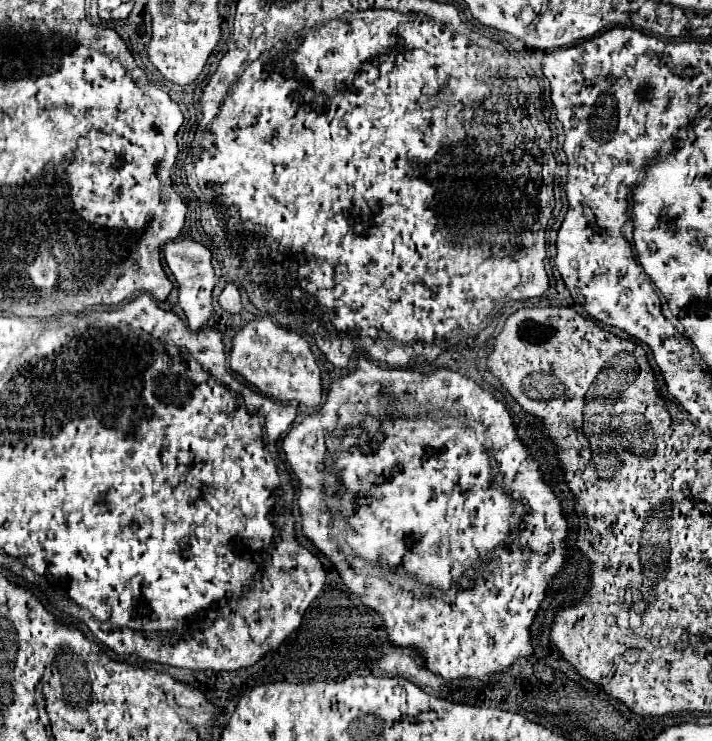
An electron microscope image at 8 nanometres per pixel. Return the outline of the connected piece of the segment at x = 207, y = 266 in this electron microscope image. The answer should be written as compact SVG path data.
M172 240L164 246L164 260L174 274L178 282L178 304L186 314L188 326L192 330L198 330L200 326L206 326L208 320L214 316L212 292L216 284L214 268L212 268L212 254L210 250L194 240Z

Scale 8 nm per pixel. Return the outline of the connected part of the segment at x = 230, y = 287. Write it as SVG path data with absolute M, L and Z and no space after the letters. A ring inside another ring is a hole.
M226 284L226 288L222 290L222 294L218 296L220 306L230 312L230 314L238 314L242 310L242 302L240 302L240 292L234 284Z

